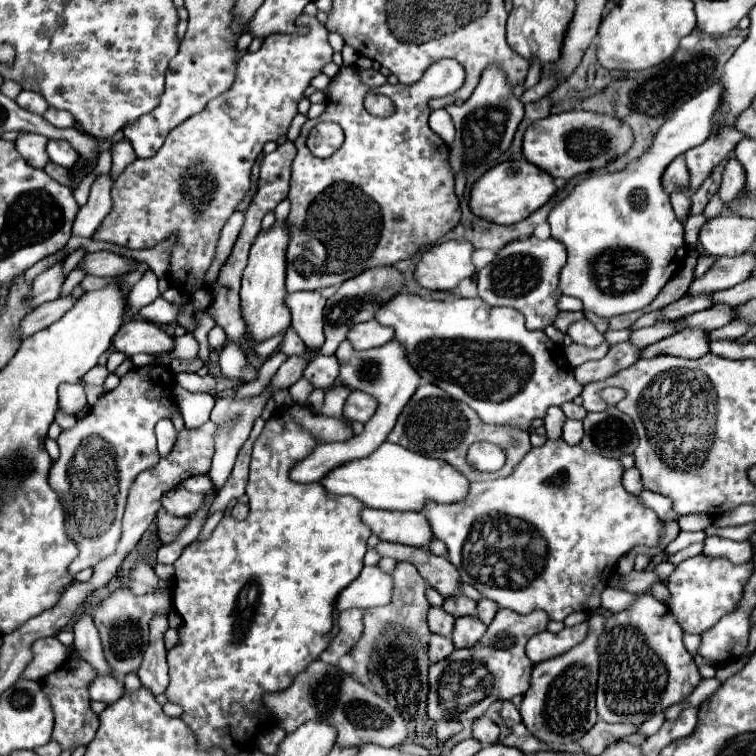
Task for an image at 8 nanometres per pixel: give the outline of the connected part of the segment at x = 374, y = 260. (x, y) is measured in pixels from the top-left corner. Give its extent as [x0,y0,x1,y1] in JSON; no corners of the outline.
[285,60,465,292]

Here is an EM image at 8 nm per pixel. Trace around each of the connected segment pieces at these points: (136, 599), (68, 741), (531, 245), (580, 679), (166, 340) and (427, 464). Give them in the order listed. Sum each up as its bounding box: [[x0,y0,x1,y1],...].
[[93,586,173,678],[41,652,99,750],[477,236,567,330],[521,616,605,744],[113,320,175,356],[321,442,469,512]]

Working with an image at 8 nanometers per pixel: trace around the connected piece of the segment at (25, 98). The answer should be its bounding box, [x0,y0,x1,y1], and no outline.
[15,90,49,114]

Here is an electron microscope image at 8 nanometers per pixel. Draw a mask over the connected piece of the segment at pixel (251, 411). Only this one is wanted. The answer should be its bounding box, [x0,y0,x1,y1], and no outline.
[209,388,271,490]

